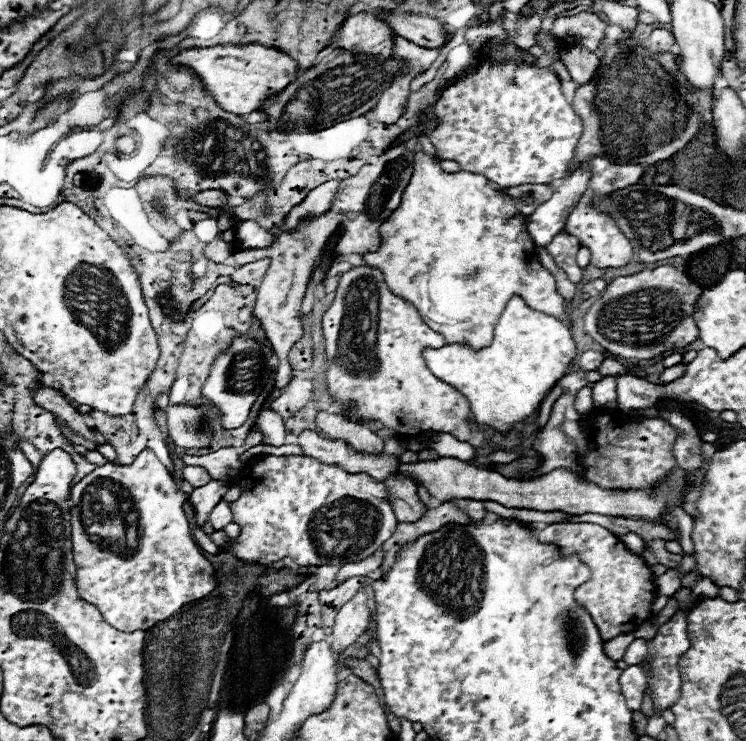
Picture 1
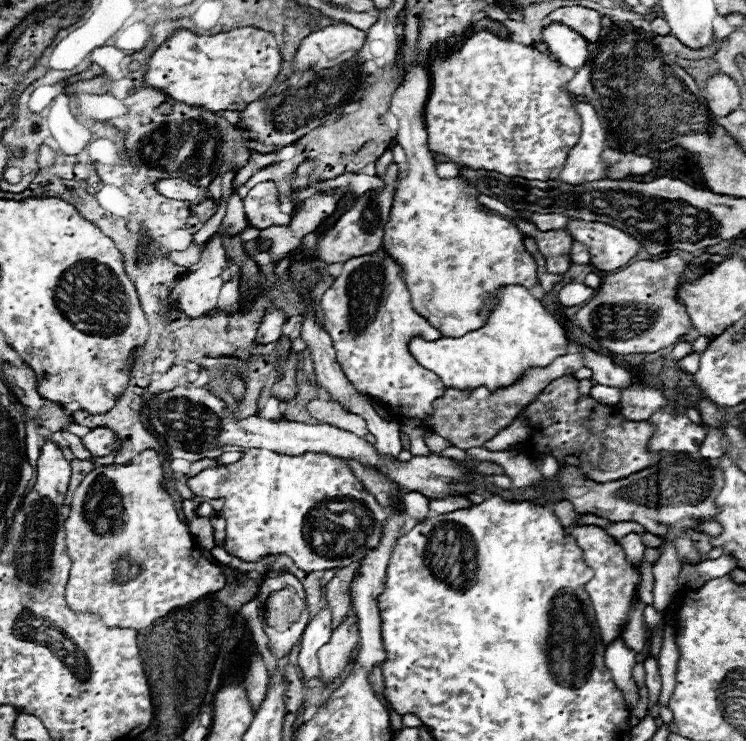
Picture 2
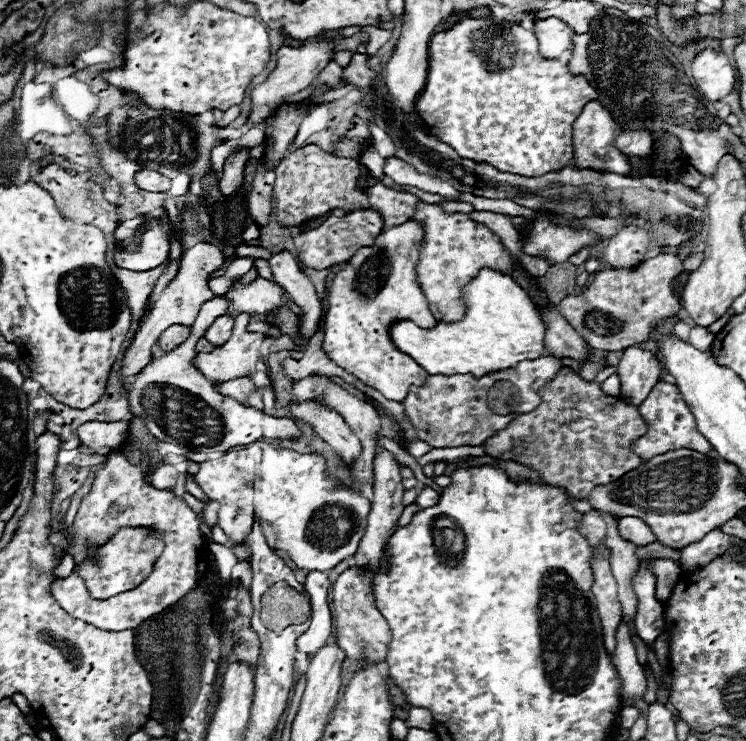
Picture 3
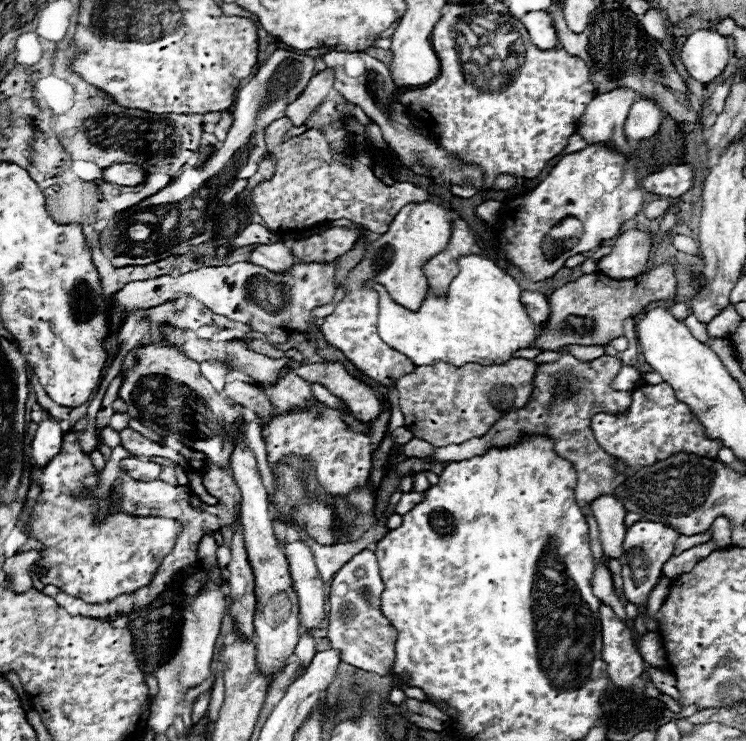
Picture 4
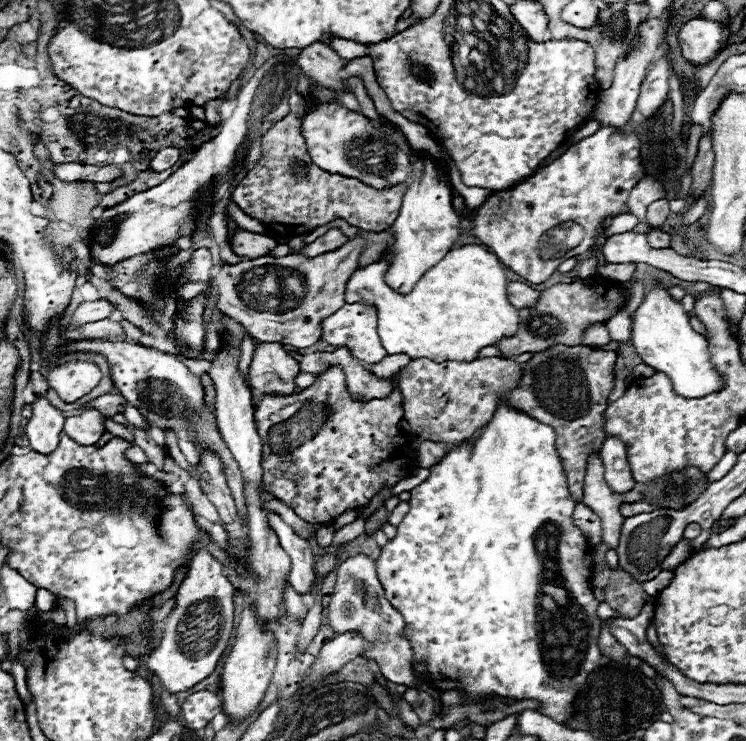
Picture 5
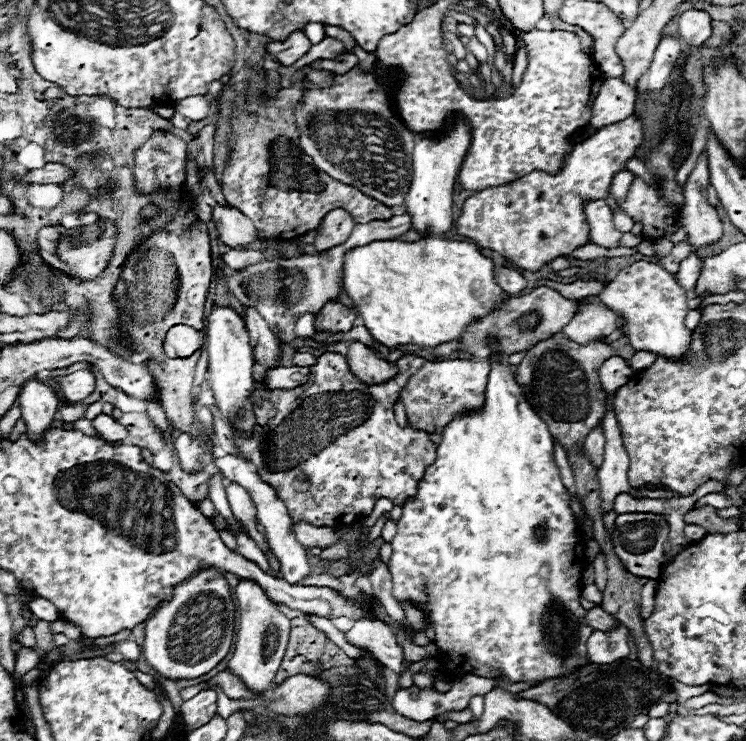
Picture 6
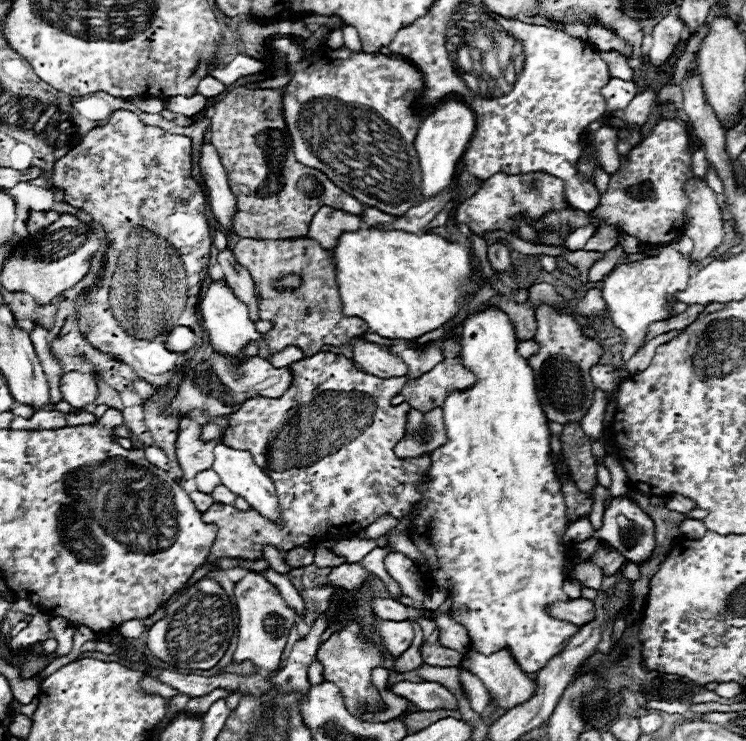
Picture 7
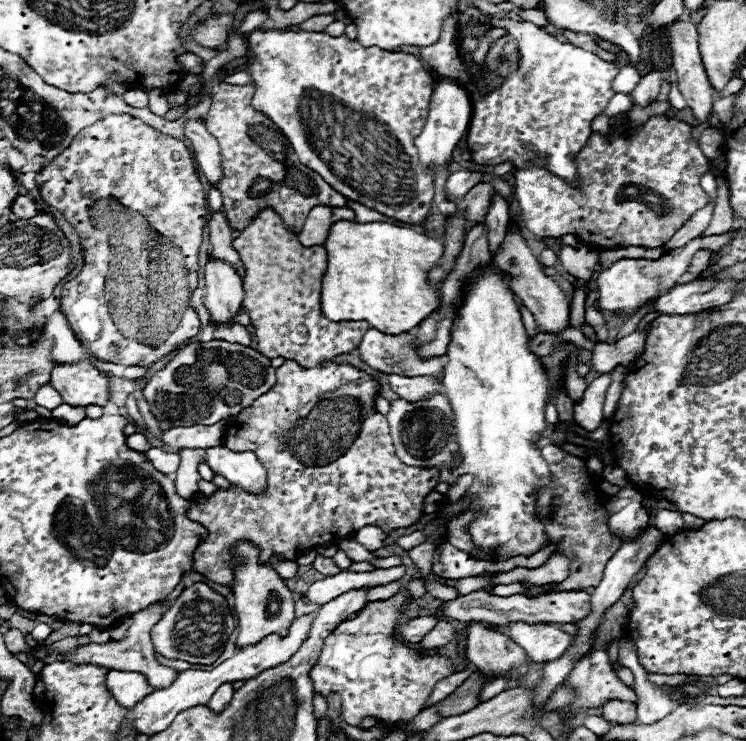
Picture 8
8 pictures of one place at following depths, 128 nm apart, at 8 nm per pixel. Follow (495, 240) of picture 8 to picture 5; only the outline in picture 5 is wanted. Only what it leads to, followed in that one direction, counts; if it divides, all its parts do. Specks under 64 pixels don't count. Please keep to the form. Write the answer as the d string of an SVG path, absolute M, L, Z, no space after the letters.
M510 282L506 286L508 290L508 300L514 308L524 308L524 306L534 306L536 300L538 300L538 290L530 288L526 282Z

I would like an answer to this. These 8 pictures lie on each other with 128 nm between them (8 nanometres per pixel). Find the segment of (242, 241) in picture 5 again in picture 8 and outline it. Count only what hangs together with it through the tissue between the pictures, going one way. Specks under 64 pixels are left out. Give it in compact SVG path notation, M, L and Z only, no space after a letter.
M202 118L200 120L186 120L184 126L182 126L182 130L184 130L184 136L192 144L194 158L196 158L200 170L204 172L206 180L216 186L216 182L222 176L222 168L220 168L220 146L218 146L216 138L208 132L206 122Z

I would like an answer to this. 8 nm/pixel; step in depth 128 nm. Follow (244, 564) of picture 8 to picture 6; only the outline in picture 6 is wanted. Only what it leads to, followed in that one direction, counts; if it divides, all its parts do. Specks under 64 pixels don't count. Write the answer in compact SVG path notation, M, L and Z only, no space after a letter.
M242 578L240 584L234 588L234 594L240 608L240 626L236 634L236 648L228 662L228 670L240 676L254 692L264 692L270 688L274 674L282 662L284 650L288 646L290 620L278 610L278 604L272 602L254 580Z

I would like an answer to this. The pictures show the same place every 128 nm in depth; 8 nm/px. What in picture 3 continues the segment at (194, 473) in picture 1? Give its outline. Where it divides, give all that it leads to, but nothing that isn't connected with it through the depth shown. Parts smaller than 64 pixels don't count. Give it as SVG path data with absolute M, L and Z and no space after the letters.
M254 442L248 448L226 452L220 458L212 458L200 464L196 482L210 500L220 504L218 526L228 534L230 542L244 542L252 528L252 520L258 518L266 540L272 548L286 550L292 560L306 570L332 570L344 558L354 556L362 536L366 534L366 518L370 512L370 500L366 500L358 490L338 488L338 480L332 480L326 462L320 454L298 454L284 448L272 448L264 442Z

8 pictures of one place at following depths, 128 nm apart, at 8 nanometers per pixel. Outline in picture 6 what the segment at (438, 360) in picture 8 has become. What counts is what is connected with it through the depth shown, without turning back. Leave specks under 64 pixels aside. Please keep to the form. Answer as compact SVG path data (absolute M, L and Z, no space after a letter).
M352 342L346 354L350 370L366 384L382 384L398 374L398 364L384 360L378 352L366 348L362 342Z

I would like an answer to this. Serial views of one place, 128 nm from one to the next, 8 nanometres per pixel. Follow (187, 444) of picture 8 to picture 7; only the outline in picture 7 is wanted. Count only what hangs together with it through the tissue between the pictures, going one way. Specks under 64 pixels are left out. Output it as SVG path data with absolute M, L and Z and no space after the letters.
M206 422L202 424L202 434L200 438L204 442L220 442L222 440L222 428L218 424L212 424L212 422Z

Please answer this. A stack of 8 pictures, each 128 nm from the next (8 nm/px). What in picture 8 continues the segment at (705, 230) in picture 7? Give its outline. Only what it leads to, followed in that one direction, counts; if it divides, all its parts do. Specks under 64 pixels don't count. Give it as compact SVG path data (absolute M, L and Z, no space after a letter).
M708 250L696 252L696 256L692 258L692 262L690 262L690 266L688 266L688 272L690 272L690 274L696 274L696 276L704 274L704 272L708 270L708 266L710 266L710 258L712 258L712 254L710 254Z

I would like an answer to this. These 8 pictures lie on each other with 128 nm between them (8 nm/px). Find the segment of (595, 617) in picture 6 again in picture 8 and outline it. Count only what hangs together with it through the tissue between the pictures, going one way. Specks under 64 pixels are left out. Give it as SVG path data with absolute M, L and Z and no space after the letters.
M484 590L470 592L466 596L460 596L456 600L450 600L444 604L442 614L450 620L458 622L488 622L496 626L506 626L510 622L526 622L526 624L540 624L540 622L578 622L590 614L590 594L584 590L572 590L572 592L552 592L544 594L540 598L526 598L522 594L514 596L492 596Z

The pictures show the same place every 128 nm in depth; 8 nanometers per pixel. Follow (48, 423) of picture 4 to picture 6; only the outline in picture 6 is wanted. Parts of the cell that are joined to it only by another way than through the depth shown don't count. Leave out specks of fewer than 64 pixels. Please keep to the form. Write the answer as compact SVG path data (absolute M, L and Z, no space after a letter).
M30 378L24 382L18 392L18 408L22 410L22 420L26 422L26 432L32 440L40 438L42 432L48 430L48 424L54 420L58 398L50 386Z

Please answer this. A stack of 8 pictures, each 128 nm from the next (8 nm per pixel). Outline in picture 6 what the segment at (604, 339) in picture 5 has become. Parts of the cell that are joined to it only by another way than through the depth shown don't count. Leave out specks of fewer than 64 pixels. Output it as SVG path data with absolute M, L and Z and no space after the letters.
M586 296L580 300L582 306L578 314L564 326L564 334L574 342L588 342L600 340L614 332L616 328L616 314L600 302L598 296Z

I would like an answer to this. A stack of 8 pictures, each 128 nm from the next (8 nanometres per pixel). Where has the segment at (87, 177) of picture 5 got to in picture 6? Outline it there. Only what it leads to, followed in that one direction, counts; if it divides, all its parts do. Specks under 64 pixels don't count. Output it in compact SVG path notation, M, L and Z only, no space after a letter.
M44 164L38 170L30 170L22 180L24 182L36 182L36 184L60 184L72 176L72 170L64 168L62 164Z

